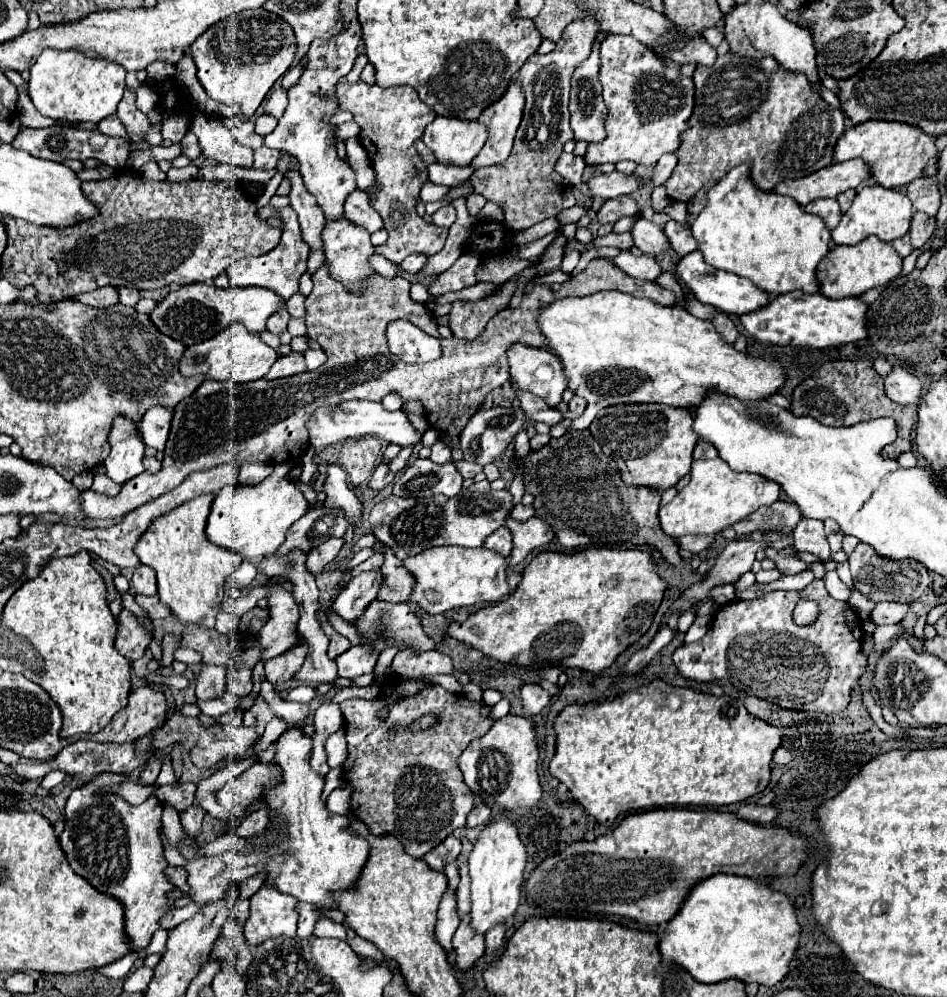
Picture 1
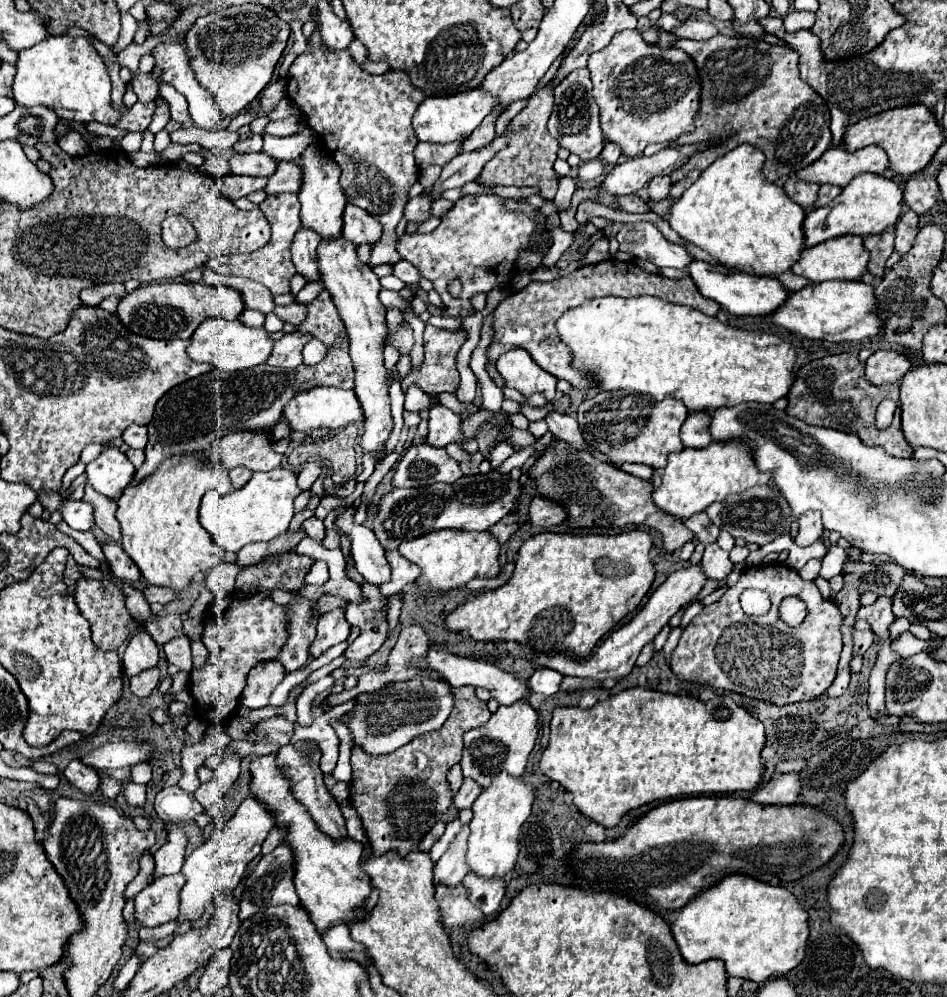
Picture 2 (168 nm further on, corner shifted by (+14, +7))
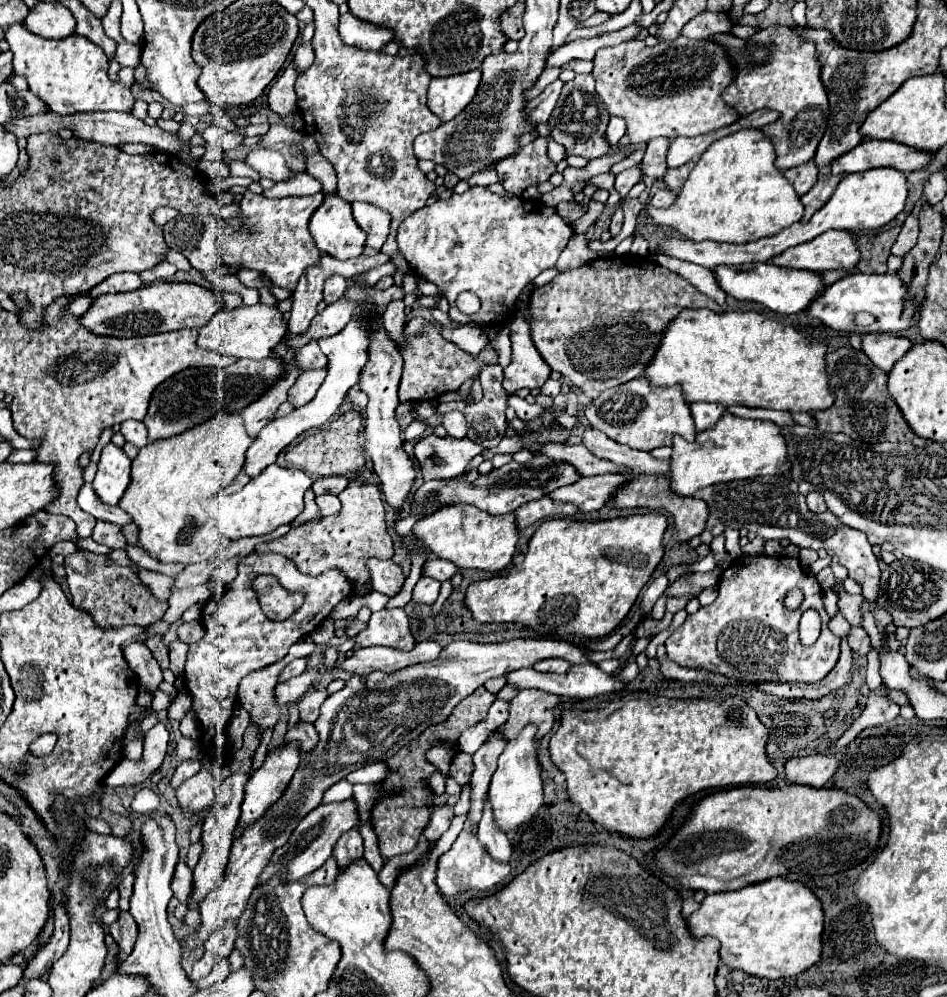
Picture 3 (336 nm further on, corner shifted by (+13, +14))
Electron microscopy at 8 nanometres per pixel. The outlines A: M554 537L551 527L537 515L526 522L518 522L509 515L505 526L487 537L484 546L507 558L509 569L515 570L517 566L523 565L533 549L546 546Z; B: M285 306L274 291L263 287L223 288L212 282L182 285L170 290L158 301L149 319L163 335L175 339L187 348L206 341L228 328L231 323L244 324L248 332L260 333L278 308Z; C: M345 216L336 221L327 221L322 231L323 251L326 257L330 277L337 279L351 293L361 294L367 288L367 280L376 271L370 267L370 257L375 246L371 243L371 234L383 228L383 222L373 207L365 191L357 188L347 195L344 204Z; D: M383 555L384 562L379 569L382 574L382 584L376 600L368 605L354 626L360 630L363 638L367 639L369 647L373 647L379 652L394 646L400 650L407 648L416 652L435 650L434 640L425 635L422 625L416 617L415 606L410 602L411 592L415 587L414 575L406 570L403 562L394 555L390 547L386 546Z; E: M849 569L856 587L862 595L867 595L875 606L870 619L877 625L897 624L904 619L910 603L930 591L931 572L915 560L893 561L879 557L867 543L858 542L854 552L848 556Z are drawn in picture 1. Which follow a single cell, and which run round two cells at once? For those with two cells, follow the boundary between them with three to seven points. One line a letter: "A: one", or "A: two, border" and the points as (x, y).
A: two, border (506, 526), (513, 542), (508, 558)
B: one
C: two, border (344, 218), (358, 224), (371, 233)
D: two, border (376, 600), (393, 602), (409, 602)
E: two, border (875, 604), (883, 600), (889, 600), (905, 603), (908, 606)

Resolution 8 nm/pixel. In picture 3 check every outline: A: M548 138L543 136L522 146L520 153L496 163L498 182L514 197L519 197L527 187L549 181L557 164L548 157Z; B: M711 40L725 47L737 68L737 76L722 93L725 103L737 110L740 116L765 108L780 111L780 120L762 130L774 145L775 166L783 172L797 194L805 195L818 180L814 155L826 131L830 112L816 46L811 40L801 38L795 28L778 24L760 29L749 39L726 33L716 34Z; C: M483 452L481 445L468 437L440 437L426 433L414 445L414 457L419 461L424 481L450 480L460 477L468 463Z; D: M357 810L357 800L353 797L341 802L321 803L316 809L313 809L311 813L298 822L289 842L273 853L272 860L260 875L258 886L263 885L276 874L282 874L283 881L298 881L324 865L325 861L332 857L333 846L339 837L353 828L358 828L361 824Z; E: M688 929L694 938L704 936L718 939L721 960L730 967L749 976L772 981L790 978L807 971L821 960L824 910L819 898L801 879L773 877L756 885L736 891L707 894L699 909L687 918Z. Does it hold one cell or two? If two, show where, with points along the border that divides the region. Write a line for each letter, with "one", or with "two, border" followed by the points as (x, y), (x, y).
A: one
B: two, border (813, 160), (806, 160), (782, 171)
C: one
D: one
E: one

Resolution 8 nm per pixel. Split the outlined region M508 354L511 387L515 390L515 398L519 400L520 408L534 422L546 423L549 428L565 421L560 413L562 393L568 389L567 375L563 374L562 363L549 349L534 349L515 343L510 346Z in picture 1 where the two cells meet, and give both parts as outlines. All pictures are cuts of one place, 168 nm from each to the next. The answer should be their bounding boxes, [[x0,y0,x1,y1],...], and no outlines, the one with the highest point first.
[[509,343,568,408],[515,390,565,428]]

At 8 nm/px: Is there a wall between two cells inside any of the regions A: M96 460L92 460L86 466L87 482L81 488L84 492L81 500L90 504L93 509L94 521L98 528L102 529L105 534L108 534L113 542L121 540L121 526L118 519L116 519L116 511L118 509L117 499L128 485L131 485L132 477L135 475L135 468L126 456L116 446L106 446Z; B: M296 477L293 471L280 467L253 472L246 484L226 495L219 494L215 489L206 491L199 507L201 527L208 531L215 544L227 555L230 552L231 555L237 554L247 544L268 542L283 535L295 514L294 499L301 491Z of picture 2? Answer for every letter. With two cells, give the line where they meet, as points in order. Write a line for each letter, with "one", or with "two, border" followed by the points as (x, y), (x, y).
A: two, border (87, 482), (97, 491), (115, 500)
B: one

